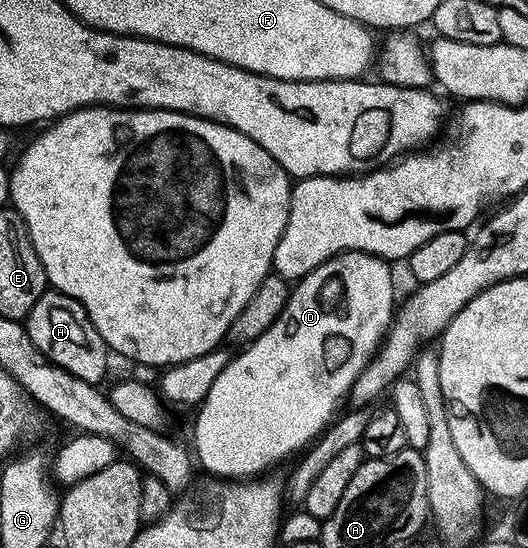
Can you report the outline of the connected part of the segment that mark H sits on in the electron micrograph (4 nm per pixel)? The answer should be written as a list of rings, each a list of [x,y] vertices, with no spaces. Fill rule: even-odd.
[[[47,289],[27,313],[24,326],[28,337],[32,337],[32,345],[36,345],[44,357],[60,365],[60,369],[68,369],[68,373],[80,377],[80,381],[101,384],[106,375],[108,348],[80,301],[68,297],[63,291]]]

